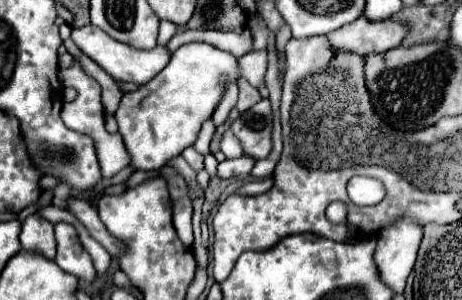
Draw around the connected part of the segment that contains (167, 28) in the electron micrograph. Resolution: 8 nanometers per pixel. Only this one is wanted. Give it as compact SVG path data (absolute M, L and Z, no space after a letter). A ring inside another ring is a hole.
M163 20L161 28L159 28L159 40L157 42L159 44L167 44L175 32L177 32L177 26L171 24L171 22L167 22L167 20Z

